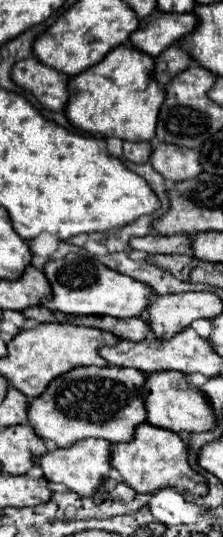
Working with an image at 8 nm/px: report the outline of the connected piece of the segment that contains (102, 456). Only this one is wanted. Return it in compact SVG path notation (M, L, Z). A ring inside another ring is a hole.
M90 438L90 440L78 442L70 448L56 448L52 452L46 452L44 456L40 456L36 460L36 464L42 468L44 478L48 478L50 482L64 484L80 496L92 496L102 488L102 484L108 480L108 474L112 470L112 464L108 464L108 448L112 448L112 444L108 444L108 440Z

